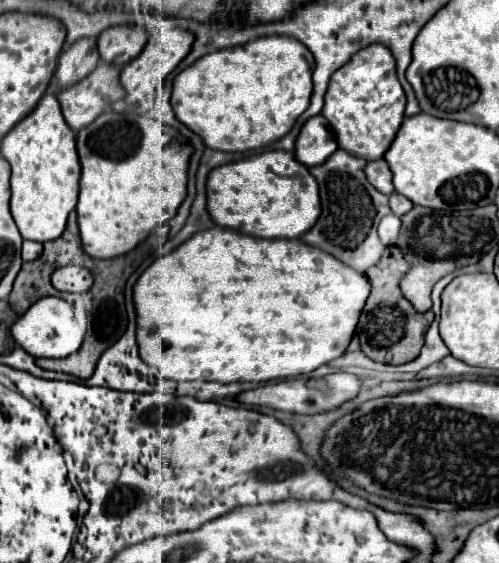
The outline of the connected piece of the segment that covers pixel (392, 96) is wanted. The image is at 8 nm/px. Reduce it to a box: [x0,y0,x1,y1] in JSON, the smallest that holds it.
[321,45,405,161]

